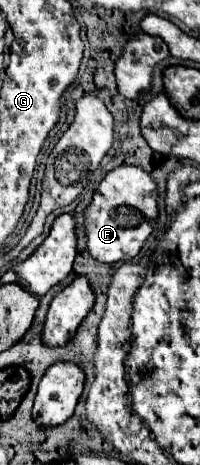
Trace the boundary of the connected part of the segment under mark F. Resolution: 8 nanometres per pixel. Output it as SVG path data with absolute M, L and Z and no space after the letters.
M118 166L110 170L92 194L84 210L86 248L92 258L100 262L128 262L132 260L152 232L152 220L158 216L156 182L142 168Z

